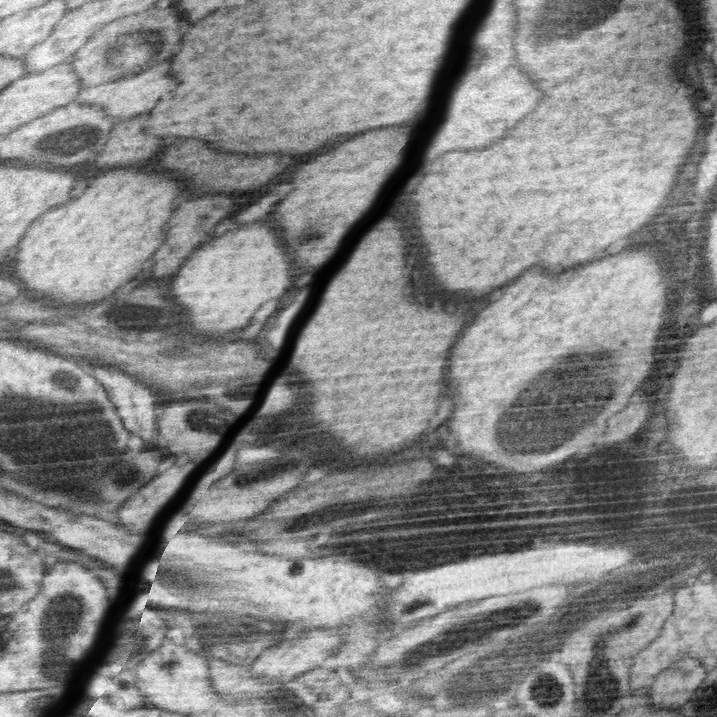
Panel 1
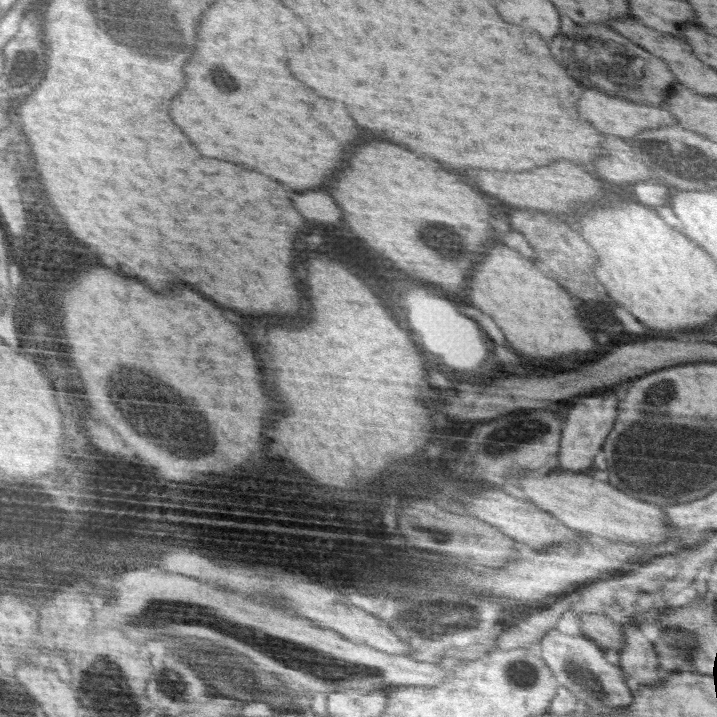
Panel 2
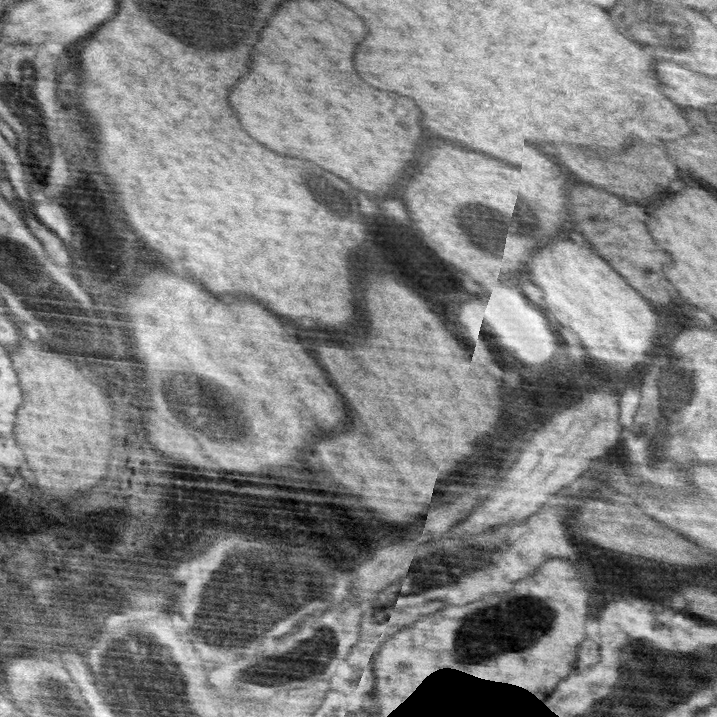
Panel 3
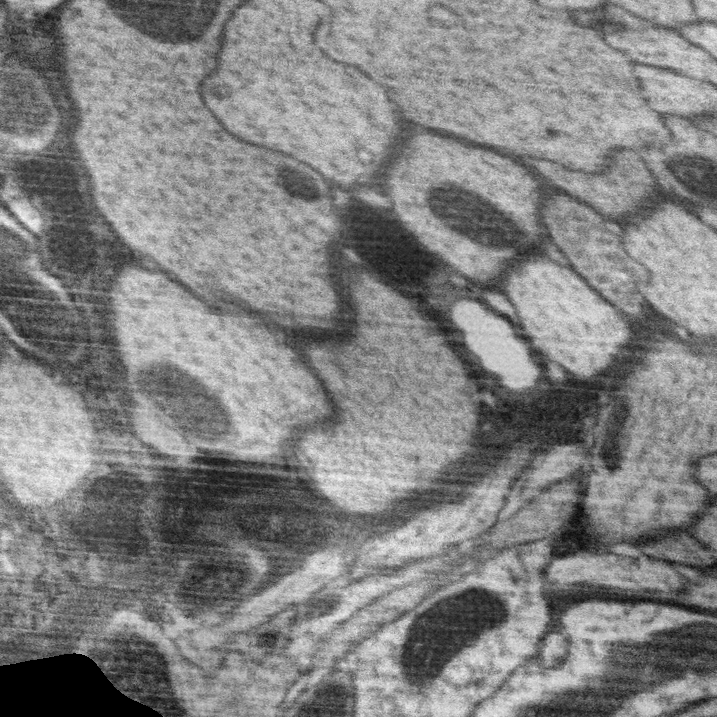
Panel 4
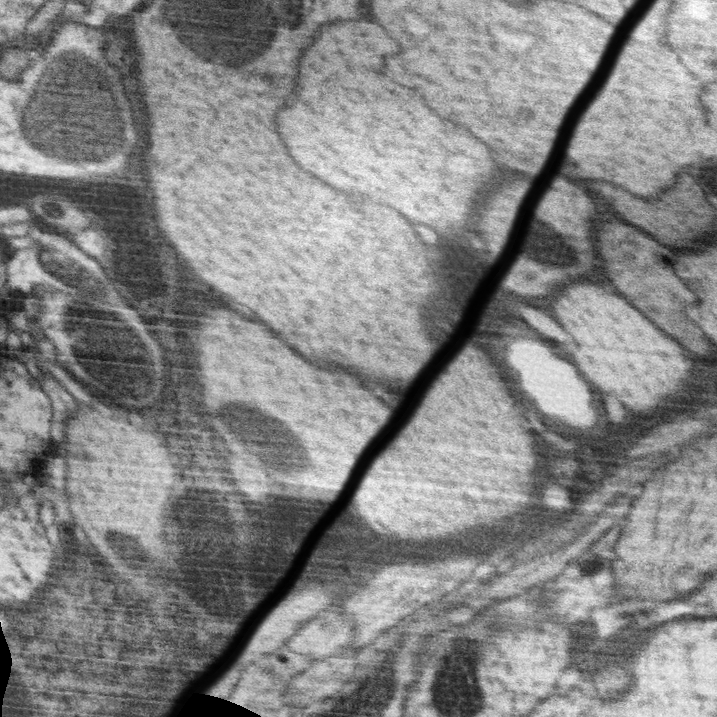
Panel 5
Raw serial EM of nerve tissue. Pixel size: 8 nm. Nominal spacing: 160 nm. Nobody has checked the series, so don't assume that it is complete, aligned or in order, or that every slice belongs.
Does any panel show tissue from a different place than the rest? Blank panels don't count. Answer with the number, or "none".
none

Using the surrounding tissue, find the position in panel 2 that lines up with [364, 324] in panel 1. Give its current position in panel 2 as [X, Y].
[331, 324]

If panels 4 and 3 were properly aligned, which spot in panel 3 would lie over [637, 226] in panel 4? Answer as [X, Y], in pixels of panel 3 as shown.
[688, 238]

